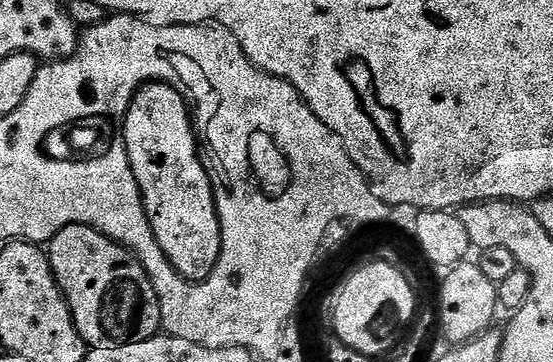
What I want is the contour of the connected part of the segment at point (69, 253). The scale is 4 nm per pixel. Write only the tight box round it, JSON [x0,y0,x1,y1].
[49,226,163,346]

